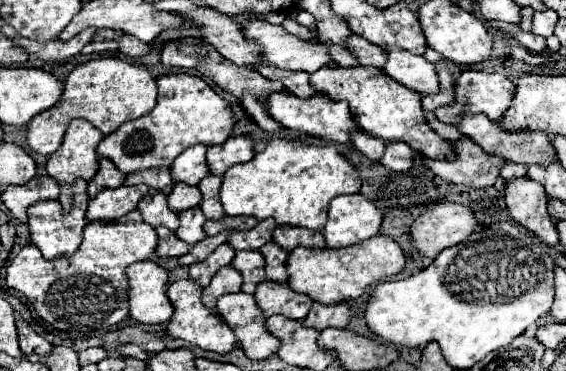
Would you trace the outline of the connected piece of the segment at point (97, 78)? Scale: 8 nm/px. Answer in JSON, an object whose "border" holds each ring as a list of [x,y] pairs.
{"border":[[[99,57],[77,65],[63,87],[63,97],[51,109],[33,117],[27,125],[27,145],[41,155],[51,155],[59,149],[67,125],[73,119],[85,119],[103,135],[113,133],[129,119],[139,119],[155,107],[157,85],[147,69],[131,65],[119,57]]]}

